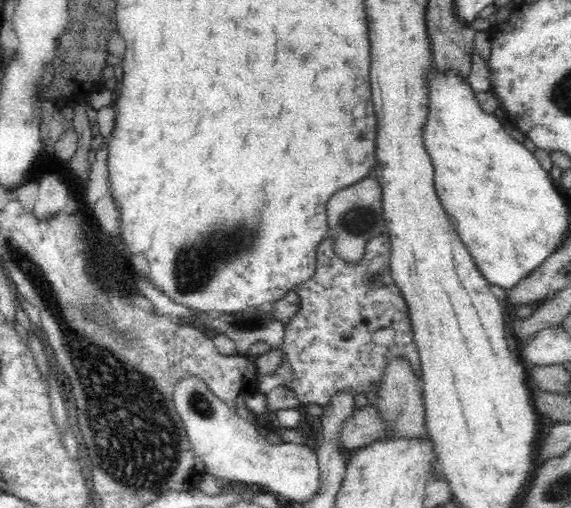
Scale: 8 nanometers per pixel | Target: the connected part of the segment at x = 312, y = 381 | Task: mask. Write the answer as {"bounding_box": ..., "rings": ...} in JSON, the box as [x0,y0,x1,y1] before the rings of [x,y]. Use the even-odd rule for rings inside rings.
{"bounding_box":[252,233,422,407],"rings":[[[386,233],[381,236],[370,238],[365,245],[363,258],[355,264],[348,264],[340,258],[332,249],[332,238],[326,237],[315,248],[316,269],[310,280],[304,281],[296,286],[296,293],[300,297],[300,309],[294,315],[294,319],[283,327],[283,339],[280,347],[272,345],[271,349],[252,359],[256,373],[274,375],[280,371],[280,367],[287,363],[289,376],[283,381],[283,386],[294,393],[298,401],[303,405],[316,403],[326,407],[330,397],[342,389],[351,391],[351,395],[358,393],[370,393],[368,389],[378,391],[382,383],[382,371],[386,369],[388,361],[394,357],[403,357],[412,368],[417,379],[422,378],[420,370],[419,352],[414,340],[410,317],[408,317],[408,305],[401,293],[401,290],[392,280],[389,268],[389,255],[391,252],[391,239]],[[390,327],[396,334],[396,338],[387,347],[376,345],[372,342],[374,331]]]}

